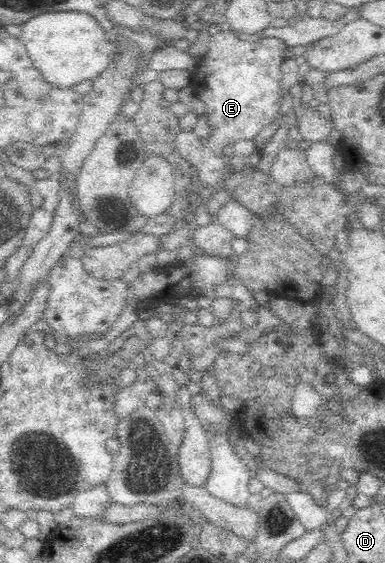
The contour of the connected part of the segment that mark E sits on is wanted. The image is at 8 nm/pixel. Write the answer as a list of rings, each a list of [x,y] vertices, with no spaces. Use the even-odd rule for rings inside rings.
[[[232,29],[220,30],[209,36],[209,51],[199,60],[191,73],[190,86],[194,95],[204,102],[207,124],[212,133],[204,149],[190,151],[190,165],[195,169],[199,186],[213,188],[221,193],[224,173],[223,150],[241,140],[254,140],[262,129],[272,123],[283,111],[280,95],[281,67],[287,45],[278,38],[267,37],[260,41],[244,41]],[[214,159],[218,161],[218,169]]]

